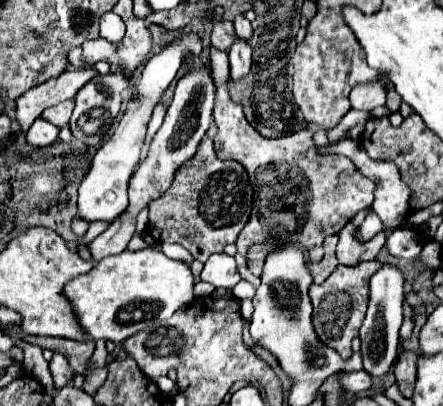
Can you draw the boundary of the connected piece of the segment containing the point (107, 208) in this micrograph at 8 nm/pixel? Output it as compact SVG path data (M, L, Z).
M183 34L179 40L175 40L173 44L163 48L159 54L155 54L147 60L141 80L137 82L133 100L129 102L125 114L121 116L117 130L113 132L113 136L109 140L105 140L101 144L101 148L97 150L93 162L91 162L91 170L87 172L87 176L83 178L83 182L79 186L79 216L83 220L87 220L87 222L109 220L111 222L111 220L115 220L115 216L119 216L127 208L127 204L129 204L127 202L127 182L139 160L139 152L143 146L147 124L151 120L151 112L161 102L163 92L175 78L175 74L181 68L181 62L187 54L201 54L201 40L195 34Z

